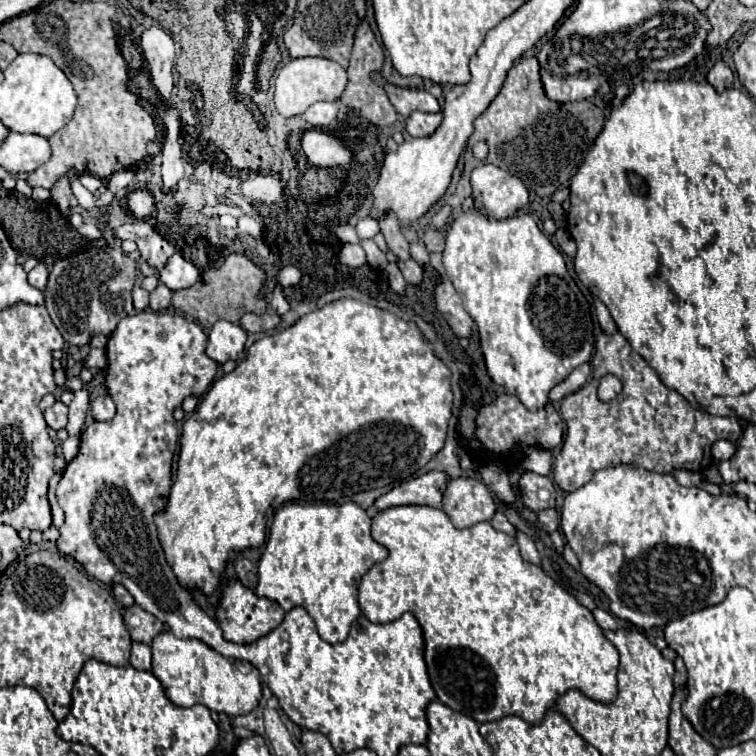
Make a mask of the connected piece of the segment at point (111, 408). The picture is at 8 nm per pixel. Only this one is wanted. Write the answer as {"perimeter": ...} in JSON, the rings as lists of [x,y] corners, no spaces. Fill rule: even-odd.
{"perimeter":[[[99,395],[91,401],[91,415],[95,421],[109,421],[115,415],[115,403],[109,395]]]}

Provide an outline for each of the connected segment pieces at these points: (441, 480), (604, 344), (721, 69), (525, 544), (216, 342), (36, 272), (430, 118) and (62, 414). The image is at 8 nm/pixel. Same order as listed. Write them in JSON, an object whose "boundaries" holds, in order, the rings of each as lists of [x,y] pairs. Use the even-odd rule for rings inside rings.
{"boundaries":[[[[429,471],[417,479],[393,487],[389,493],[385,493],[375,501],[375,507],[379,511],[395,505],[441,507],[447,483],[449,483],[449,475],[445,471]]],[[[601,331],[597,335],[591,367],[593,379],[579,391],[567,395],[561,403],[567,437],[561,453],[553,461],[553,475],[555,483],[565,493],[583,487],[593,477],[593,471],[621,463],[639,463],[647,471],[665,473],[673,469],[703,471],[713,463],[711,445],[715,441],[727,439],[735,443],[741,437],[741,423],[737,417],[715,417],[707,411],[693,409],[681,395],[669,391],[619,331],[613,335]],[[607,373],[621,379],[623,391],[613,401],[603,403],[595,387],[601,375]]],[[[717,61],[717,63],[711,67],[711,71],[707,73],[707,81],[709,81],[717,91],[723,91],[725,87],[731,87],[731,85],[733,85],[733,79],[735,79],[735,75],[733,75],[731,67],[729,67],[727,63],[723,63],[723,61]]],[[[517,533],[517,543],[521,547],[521,557],[533,565],[539,565],[541,567],[541,555],[533,543],[531,537],[527,537],[525,533]]],[[[217,321],[209,331],[207,355],[217,363],[225,363],[229,359],[237,361],[243,357],[245,341],[247,341],[245,329],[229,321]]],[[[39,263],[37,267],[33,267],[33,269],[29,271],[29,283],[31,283],[33,287],[37,287],[37,289],[45,289],[47,277],[49,277],[49,271],[47,271],[45,263]]],[[[415,111],[407,117],[405,121],[405,129],[411,137],[427,137],[431,135],[441,123],[441,113],[423,113],[423,111]]],[[[55,401],[55,405],[49,407],[49,409],[45,409],[43,415],[45,415],[47,425],[57,431],[57,429],[63,429],[67,425],[67,413],[69,413],[67,405],[63,401]]]]}

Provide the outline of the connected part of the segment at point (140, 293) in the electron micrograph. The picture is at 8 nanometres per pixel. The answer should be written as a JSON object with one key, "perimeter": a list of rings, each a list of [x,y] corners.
{"perimeter":[[[135,287],[133,289],[133,303],[135,303],[135,311],[147,309],[147,305],[149,305],[149,293],[145,289],[141,289],[141,287]]]}

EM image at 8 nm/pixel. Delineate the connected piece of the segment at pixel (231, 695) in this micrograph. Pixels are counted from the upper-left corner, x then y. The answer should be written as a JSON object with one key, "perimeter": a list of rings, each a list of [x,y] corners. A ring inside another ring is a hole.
{"perimeter":[[[163,631],[151,643],[153,651],[153,675],[161,681],[165,695],[179,707],[205,705],[215,713],[227,713],[229,717],[247,715],[261,699],[259,671],[243,661],[233,661],[211,649],[199,639],[181,639],[173,631]]]}

